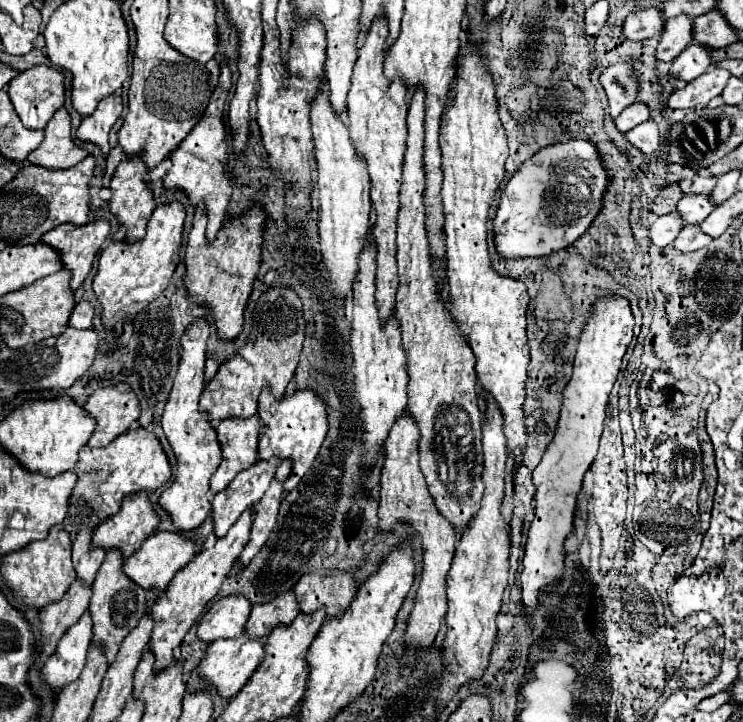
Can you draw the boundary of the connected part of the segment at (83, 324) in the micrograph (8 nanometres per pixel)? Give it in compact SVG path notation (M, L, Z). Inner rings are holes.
M76 301L72 315L68 319L68 327L74 329L90 329L92 327L92 319L94 319L94 307L88 301Z

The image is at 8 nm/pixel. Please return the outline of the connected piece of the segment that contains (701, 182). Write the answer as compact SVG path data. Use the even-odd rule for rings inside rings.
M698 173L692 179L680 179L678 185L680 185L682 193L686 193L686 195L706 195L714 187L714 181L716 181L716 177L710 177L710 175L704 177Z

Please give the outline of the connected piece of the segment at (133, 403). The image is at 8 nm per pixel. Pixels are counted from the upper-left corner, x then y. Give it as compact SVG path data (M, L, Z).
M120 383L96 389L84 403L84 411L96 419L96 429L88 441L88 447L104 447L136 423L140 405L130 385Z

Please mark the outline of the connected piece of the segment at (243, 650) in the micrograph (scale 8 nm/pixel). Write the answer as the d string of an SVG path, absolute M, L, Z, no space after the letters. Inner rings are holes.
M246 635L214 641L206 647L198 663L198 675L208 685L214 685L220 697L232 699L242 689L242 685L246 685L246 681L250 679L250 673L254 673L254 669L258 667L258 661L262 661L262 645L264 645L264 639L250 639Z

